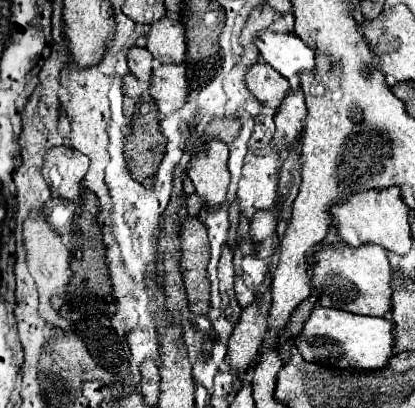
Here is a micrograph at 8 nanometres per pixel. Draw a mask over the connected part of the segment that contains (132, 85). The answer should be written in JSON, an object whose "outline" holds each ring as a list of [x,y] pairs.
{"outline":[[[129,73],[129,75],[123,77],[123,93],[127,97],[135,99],[135,101],[141,97],[141,87],[139,87],[139,81],[137,81],[137,77],[133,73]]]}

